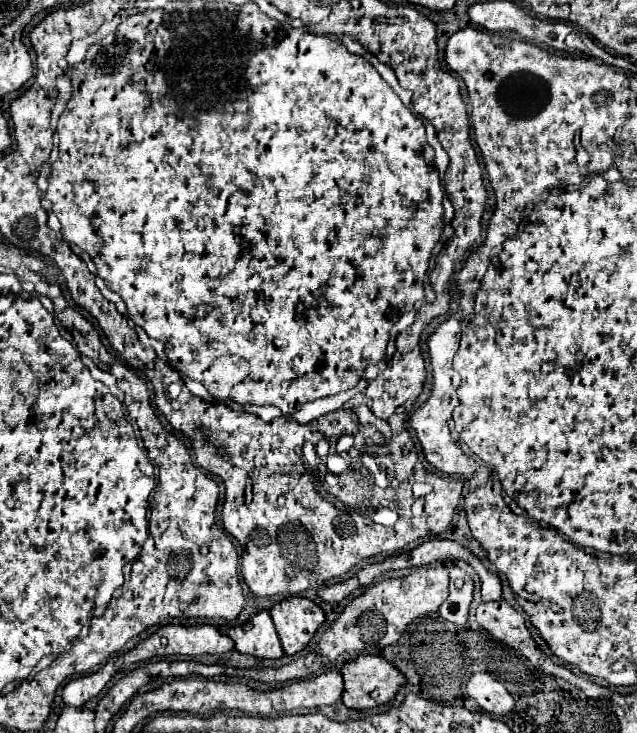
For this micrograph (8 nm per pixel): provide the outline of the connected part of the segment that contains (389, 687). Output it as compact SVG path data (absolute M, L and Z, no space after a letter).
M360 655L354 661L346 663L342 667L342 677L344 677L342 701L346 707L356 709L356 711L372 709L372 707L392 701L398 689L406 685L406 677L402 677L402 673L392 663L388 663L384 657L374 657L374 655Z

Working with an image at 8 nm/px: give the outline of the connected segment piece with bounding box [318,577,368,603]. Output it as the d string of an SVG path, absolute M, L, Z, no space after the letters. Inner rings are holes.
M352 577L348 581L342 581L342 583L336 583L336 585L330 585L330 587L322 587L318 591L318 595L320 595L322 601L340 603L340 601L344 601L346 597L350 597L356 589L360 589L364 585L368 585L368 583L364 583L360 577Z

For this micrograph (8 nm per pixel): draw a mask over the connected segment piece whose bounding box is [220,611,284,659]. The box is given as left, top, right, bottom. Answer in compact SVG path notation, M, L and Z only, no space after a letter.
M268 611L256 613L248 623L236 627L220 627L236 643L236 651L258 659L280 659L284 655L278 633Z

